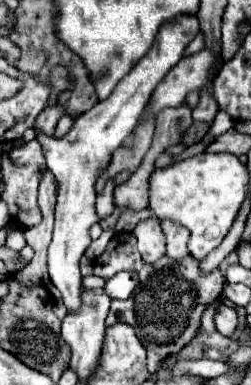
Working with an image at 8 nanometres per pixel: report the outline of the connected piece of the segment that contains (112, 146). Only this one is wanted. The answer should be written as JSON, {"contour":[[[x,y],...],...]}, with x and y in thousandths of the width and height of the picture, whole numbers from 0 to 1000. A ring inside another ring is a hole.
{"contour":[[[713,44],[689,60],[657,60],[602,132],[474,210],[466,231],[418,257],[386,262],[347,294],[299,304],[283,340],[259,356],[203,361],[175,345],[143,345],[171,382],[171,403],[187,413],[187,434],[211,444],[219,465],[235,465],[235,517],[219,538],[219,600],[211,626],[195,636],[195,725],[243,756],[251,787],[267,808],[299,813],[323,803],[323,704],[315,673],[331,668],[339,647],[363,631],[355,590],[394,574],[378,553],[378,455],[386,444],[426,429],[442,397],[490,371],[490,361],[538,335],[554,299],[618,231],[618,216],[649,205],[649,195],[729,148],[737,122],[769,106],[793,86],[785,44]]]}

